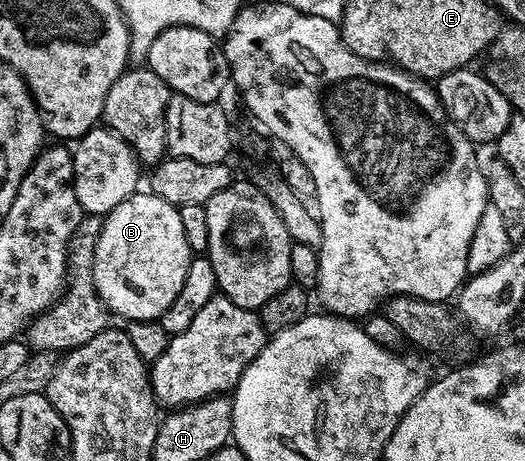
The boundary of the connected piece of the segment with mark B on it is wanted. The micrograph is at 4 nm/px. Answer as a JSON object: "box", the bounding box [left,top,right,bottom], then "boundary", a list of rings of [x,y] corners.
{"box":[91,192,191,322],"boundary":[[[152,192],[144,193],[130,195],[104,215],[91,267],[105,309],[129,322],[154,321],[171,308],[171,300],[187,280],[191,257],[178,207]]]}

